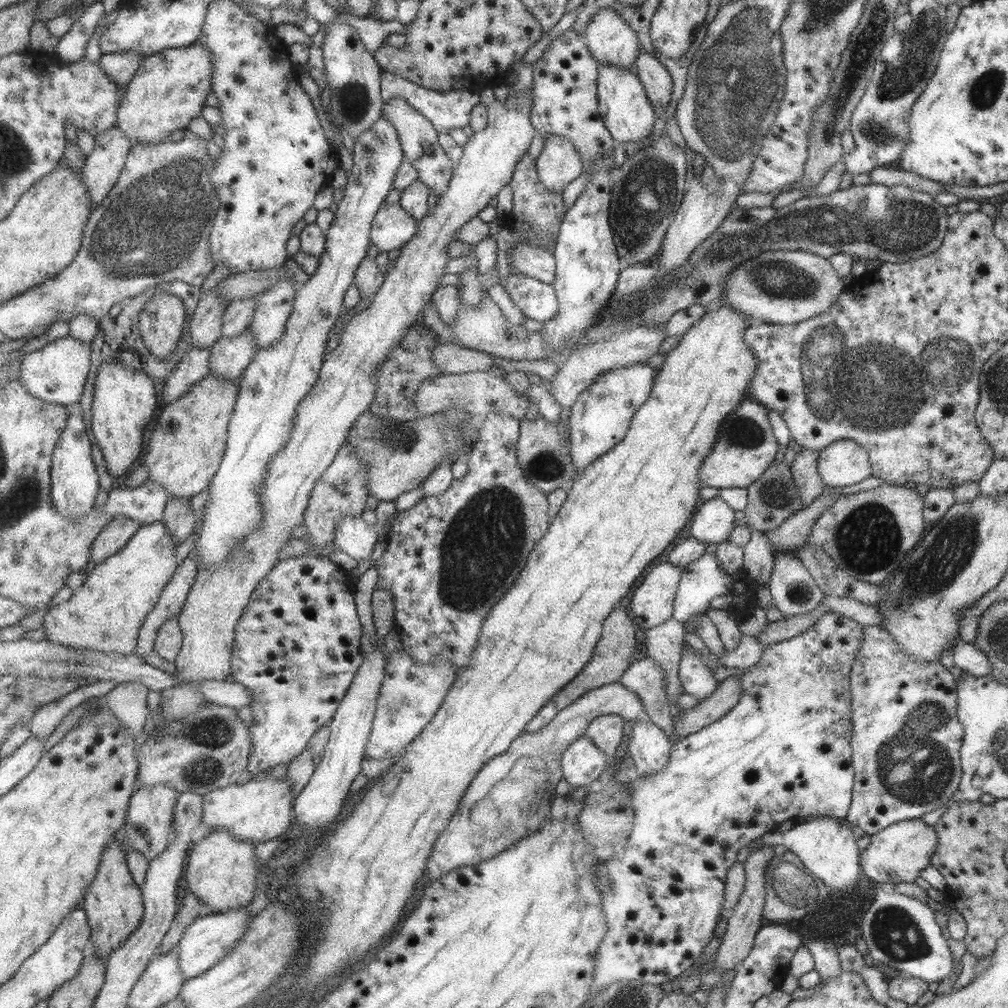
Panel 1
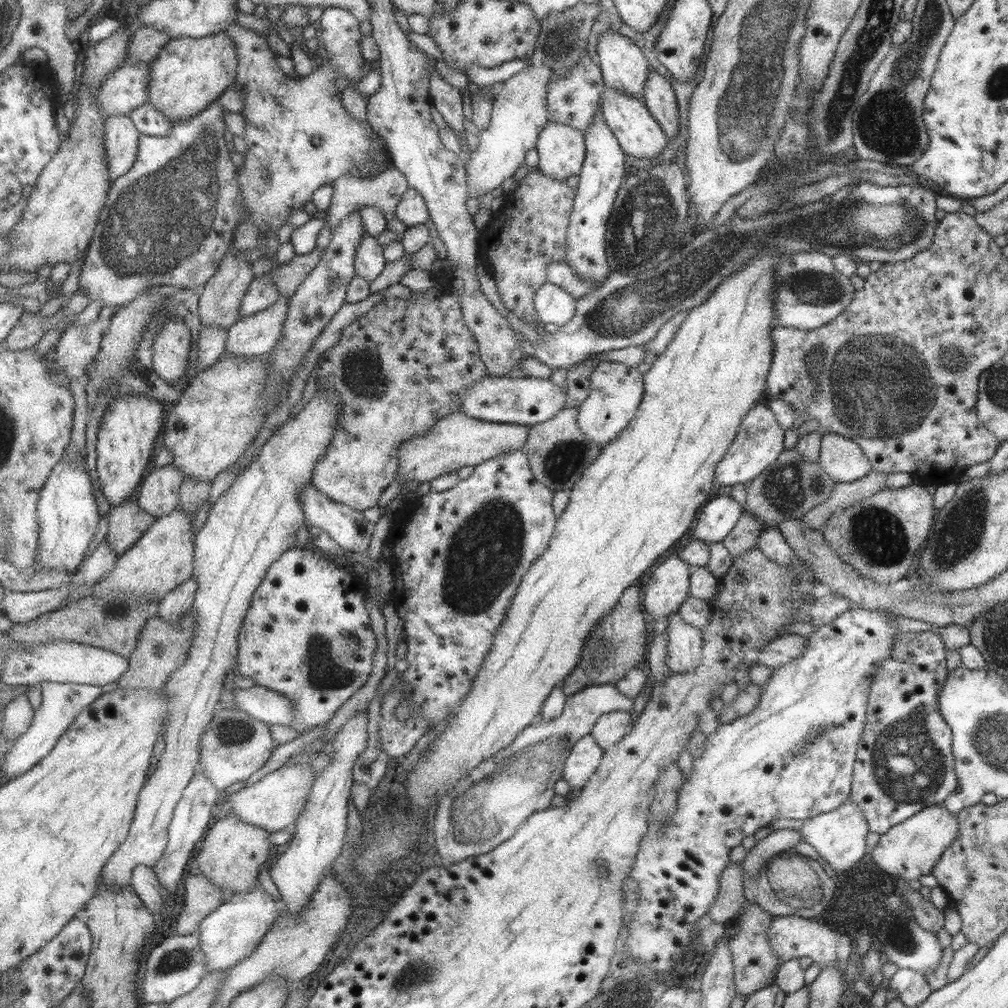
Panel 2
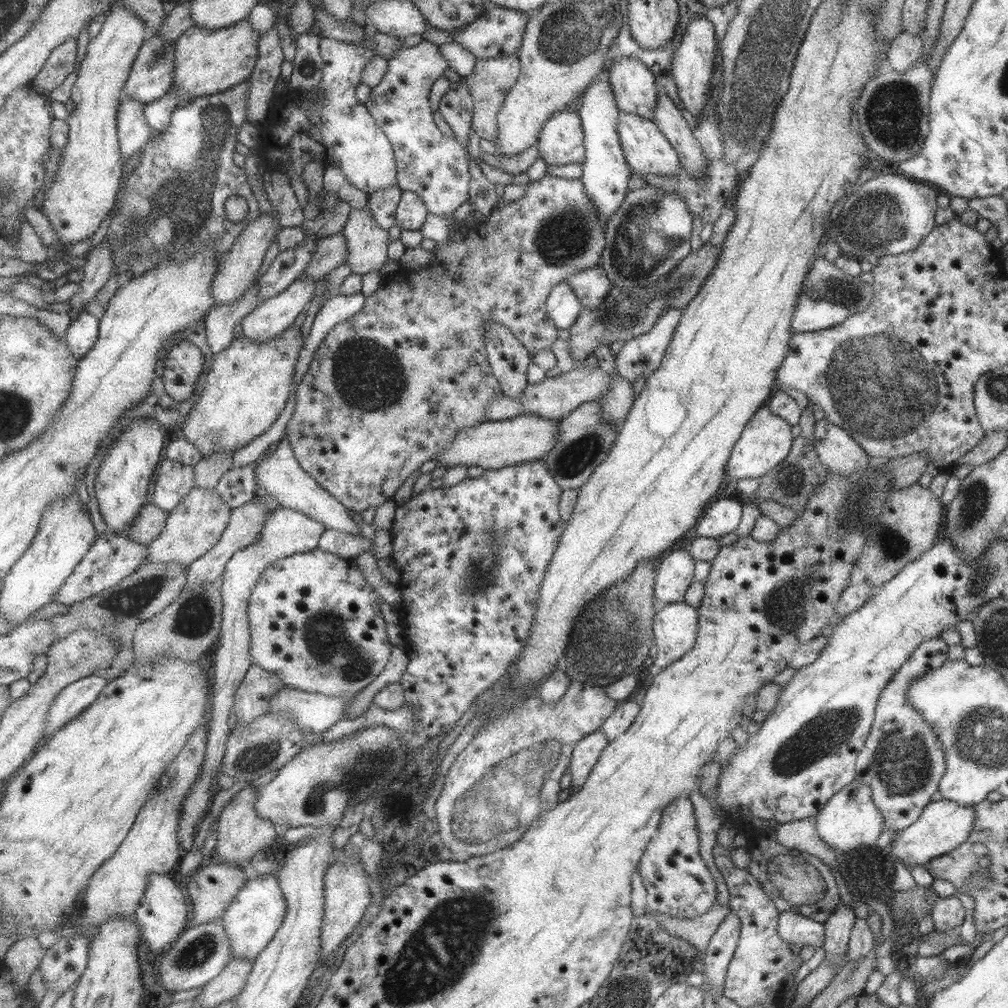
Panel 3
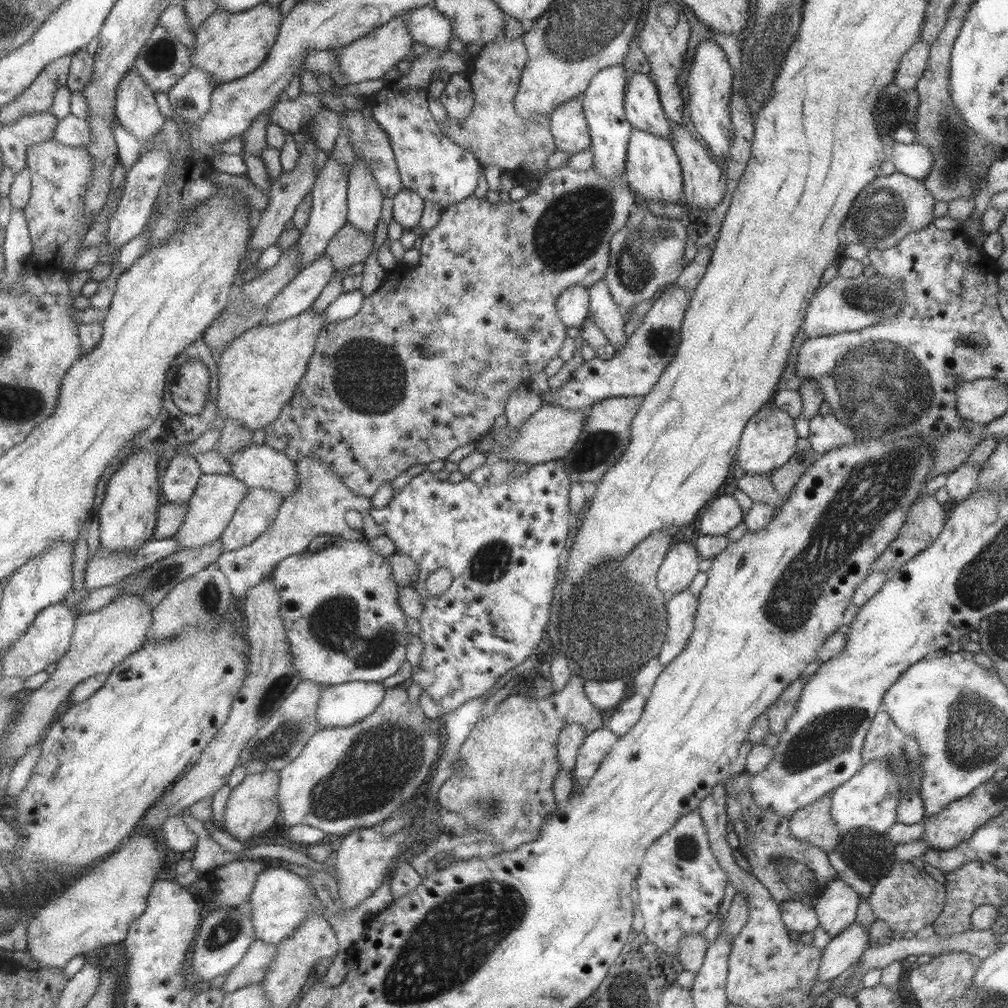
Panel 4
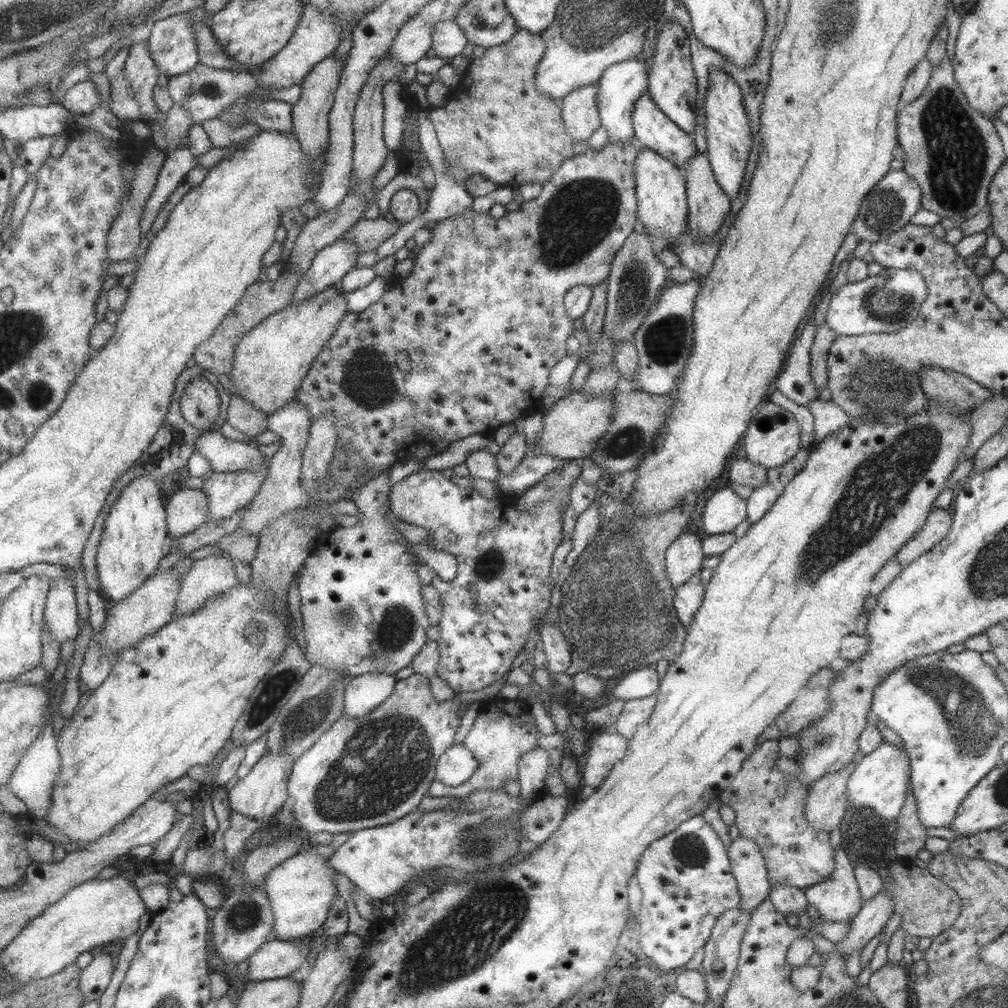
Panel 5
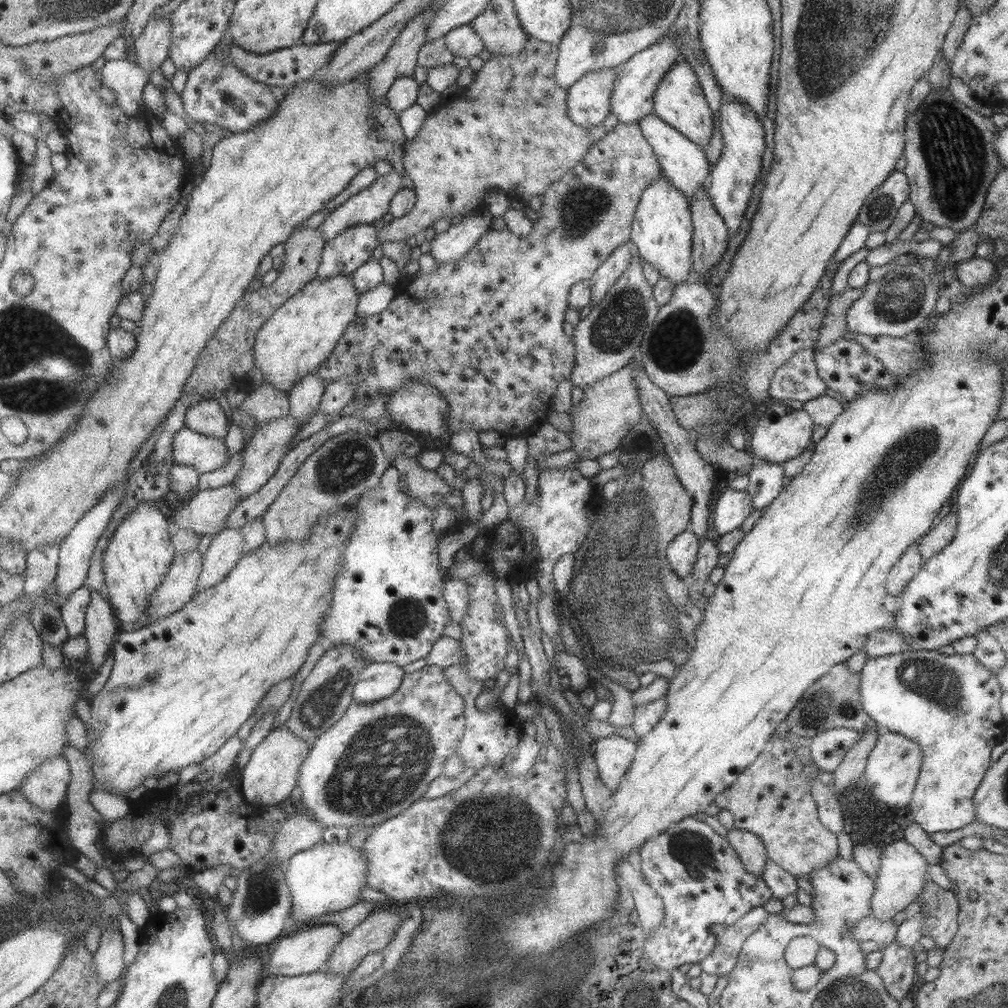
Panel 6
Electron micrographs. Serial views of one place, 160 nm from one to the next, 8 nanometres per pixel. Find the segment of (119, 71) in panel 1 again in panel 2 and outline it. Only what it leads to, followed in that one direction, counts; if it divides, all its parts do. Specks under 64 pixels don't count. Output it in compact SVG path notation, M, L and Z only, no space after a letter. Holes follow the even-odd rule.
M143 25L135 34L130 44L128 60L136 63L153 62L171 42L169 31Z

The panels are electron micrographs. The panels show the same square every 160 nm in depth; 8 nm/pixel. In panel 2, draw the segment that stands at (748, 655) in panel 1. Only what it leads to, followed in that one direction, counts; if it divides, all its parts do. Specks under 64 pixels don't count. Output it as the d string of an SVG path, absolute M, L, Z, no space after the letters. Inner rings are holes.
M795 633L783 634L760 648L756 664L763 664L769 668L783 666L802 655L805 643L806 638L803 636Z

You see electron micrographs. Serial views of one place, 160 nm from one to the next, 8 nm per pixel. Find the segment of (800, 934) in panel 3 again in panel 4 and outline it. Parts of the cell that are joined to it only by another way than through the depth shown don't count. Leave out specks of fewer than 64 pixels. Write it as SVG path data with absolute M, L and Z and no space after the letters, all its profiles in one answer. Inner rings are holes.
M796 898L780 902L779 910L785 930L795 932L812 932L818 926L814 908Z

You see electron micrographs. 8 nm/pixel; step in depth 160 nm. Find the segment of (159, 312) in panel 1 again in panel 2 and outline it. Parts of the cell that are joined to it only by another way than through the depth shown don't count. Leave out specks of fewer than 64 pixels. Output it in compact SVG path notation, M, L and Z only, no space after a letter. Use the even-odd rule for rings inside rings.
M175 317L159 330L153 345L154 368L163 381L179 385L187 374L189 356L193 348L193 336L187 323Z

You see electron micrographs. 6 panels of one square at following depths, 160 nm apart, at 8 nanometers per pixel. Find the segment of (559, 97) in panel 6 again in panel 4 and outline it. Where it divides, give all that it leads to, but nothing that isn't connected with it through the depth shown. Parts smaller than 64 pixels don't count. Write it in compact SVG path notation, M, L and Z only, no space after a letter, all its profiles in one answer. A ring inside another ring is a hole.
M523 36L497 40L483 47L469 68L476 94L473 112L459 120L449 116L441 124L442 131L459 146L473 152L484 168L498 166L505 173L520 179L544 170L549 154L556 150L547 115L533 115L522 121L516 112L515 96L520 88L521 73L528 62ZM348 223L329 243L326 254L331 257L337 271L351 268L353 264L367 262L375 248L373 235L364 233Z

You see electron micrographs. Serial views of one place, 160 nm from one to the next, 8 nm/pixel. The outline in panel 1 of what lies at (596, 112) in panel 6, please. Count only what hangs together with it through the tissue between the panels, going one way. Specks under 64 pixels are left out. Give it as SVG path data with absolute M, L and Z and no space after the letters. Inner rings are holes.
M543 135L535 169L540 182L554 193L563 192L565 186L585 171L581 157L573 143L557 135Z

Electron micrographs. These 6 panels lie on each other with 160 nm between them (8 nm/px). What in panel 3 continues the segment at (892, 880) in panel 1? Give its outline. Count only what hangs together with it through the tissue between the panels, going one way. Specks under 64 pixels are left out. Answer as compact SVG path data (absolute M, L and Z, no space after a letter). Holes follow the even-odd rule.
M944 799L937 800L927 804L925 809L921 810L921 815L914 824L895 834L893 843L887 849L887 854L889 858L893 858L894 862L901 862L906 868L914 865L924 867L931 858L937 858L957 849L957 846L969 837L972 827L972 806L961 806L961 804Z

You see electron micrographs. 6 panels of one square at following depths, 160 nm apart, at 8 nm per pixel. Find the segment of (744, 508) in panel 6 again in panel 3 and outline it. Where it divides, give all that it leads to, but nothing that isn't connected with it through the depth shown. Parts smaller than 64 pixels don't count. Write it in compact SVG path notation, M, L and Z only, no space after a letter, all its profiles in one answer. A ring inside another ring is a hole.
M734 497L721 498L709 505L696 522L696 536L719 539L738 527L742 506Z

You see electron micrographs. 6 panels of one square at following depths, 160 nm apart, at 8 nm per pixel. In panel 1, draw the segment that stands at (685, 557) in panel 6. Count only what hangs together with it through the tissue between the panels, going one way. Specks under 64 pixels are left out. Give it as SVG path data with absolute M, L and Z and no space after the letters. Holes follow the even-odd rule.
M661 562L649 569L633 592L630 615L640 633L665 622L672 616L675 591L682 568Z

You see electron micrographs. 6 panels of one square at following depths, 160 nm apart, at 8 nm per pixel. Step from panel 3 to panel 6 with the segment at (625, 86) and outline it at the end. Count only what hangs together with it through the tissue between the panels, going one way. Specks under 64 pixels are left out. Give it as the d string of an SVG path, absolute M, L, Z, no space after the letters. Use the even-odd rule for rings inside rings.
M655 114L644 116L638 120L637 124L659 161L662 177L673 188L681 192L686 197L687 202L691 203L694 194L698 194L698 190L704 188L709 180L710 164L706 159L705 151L698 144L691 142L680 132L671 128L671 125L665 124Z

